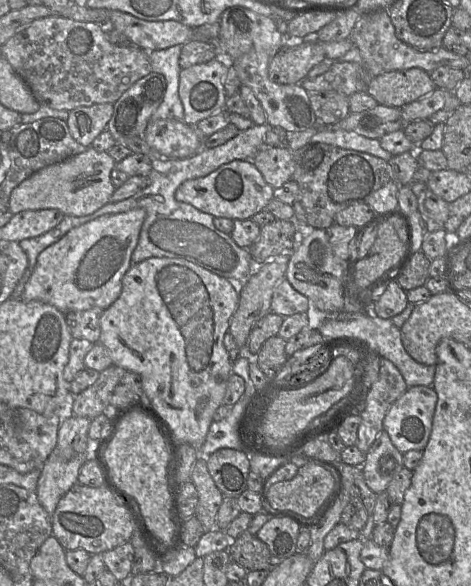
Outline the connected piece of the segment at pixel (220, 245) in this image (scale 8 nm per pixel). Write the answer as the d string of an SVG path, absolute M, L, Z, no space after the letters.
M230 113L229 119L230 123L240 130L240 133L226 143L214 148L203 148L189 158L152 158L152 169L149 174L150 184L132 197L118 202L109 202L89 215L65 215L63 220L48 232L34 238L21 240L19 244L28 257L28 267L24 275L30 277L39 254L48 246L60 240L71 229L102 215L118 214L134 208L143 208L146 211L146 218L141 227L138 244L132 254L133 264L150 257L185 259L235 282L239 287L240 296L240 285L254 270L250 251L238 246L230 234L218 230L214 225L214 217L211 214L202 212L189 203L175 199L175 192L184 181L204 177L221 165L234 160L252 161L259 150L266 146L265 135L271 127L268 123L257 125L253 123L251 118L245 118L236 113Z

